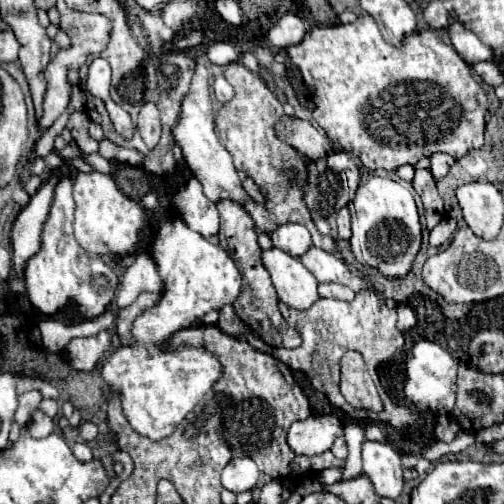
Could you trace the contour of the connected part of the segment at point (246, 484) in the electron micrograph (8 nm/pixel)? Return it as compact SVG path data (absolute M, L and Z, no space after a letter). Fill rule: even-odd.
M233 458L221 474L221 484L231 492L245 492L257 484L259 470L251 458Z

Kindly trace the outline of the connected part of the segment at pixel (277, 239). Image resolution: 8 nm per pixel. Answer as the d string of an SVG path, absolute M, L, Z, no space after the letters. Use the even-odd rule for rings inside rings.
M301 224L277 226L271 232L271 240L273 240L275 248L279 248L291 256L301 256L311 248L311 234Z

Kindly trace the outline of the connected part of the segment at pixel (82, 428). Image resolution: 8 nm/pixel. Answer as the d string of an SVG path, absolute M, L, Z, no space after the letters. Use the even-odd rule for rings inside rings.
M92 422L81 424L78 429L82 440L85 440L85 442L89 442L89 444L91 444L91 442L95 442L97 440L98 430Z

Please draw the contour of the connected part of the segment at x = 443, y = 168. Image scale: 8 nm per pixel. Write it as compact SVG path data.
M433 154L431 156L431 174L433 174L433 178L441 180L449 172L453 162L455 160L449 154Z

